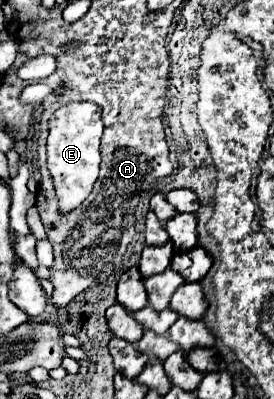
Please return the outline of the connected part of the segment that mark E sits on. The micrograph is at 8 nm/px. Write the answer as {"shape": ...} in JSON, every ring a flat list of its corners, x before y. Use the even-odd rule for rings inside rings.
{"shape":[[92,102,66,104,58,108,48,120,48,140,46,140,48,162,46,164,48,164,50,176,54,178,60,214,70,214,90,196,92,186,98,178,102,130,104,130,104,124,100,118,100,108]]}

